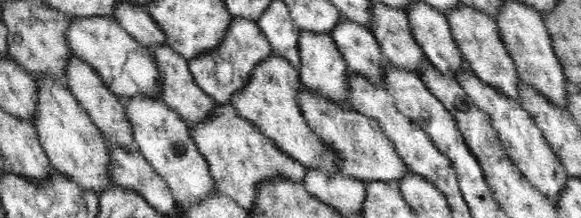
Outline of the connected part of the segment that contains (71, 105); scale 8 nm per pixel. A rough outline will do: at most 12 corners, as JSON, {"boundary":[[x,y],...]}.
{"boundary":[[35,78],[31,122],[56,170],[101,194],[111,155],[64,82]]}

